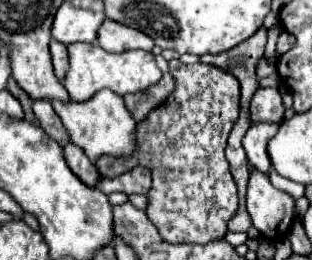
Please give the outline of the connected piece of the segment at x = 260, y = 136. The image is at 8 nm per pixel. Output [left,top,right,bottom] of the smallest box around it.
[244,122,278,174]

